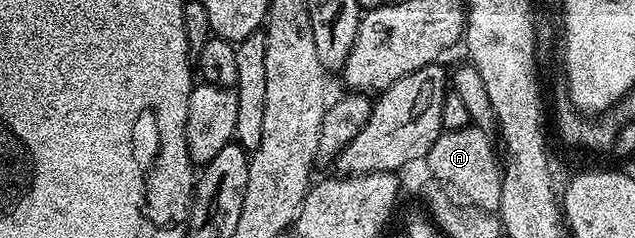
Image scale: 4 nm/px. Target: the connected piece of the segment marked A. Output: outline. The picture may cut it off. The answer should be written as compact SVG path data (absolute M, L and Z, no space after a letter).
M471 123L463 129L447 129L432 143L424 165L430 168L430 177L443 181L455 193L466 198L470 204L496 211L500 207L502 194L502 165L500 157L494 154L494 145L490 142L491 134Z

